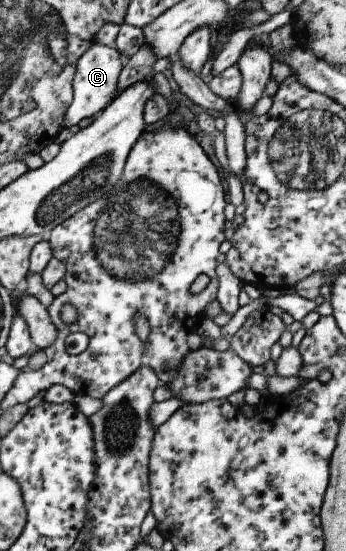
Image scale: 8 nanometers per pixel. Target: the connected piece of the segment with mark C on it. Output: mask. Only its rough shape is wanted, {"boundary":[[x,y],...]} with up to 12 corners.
{"boundary":[[92,42],[80,56],[63,126],[78,125],[114,100],[125,64]]}

